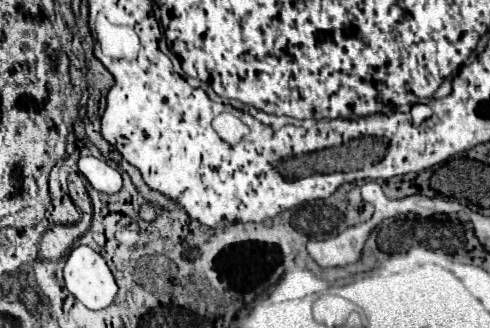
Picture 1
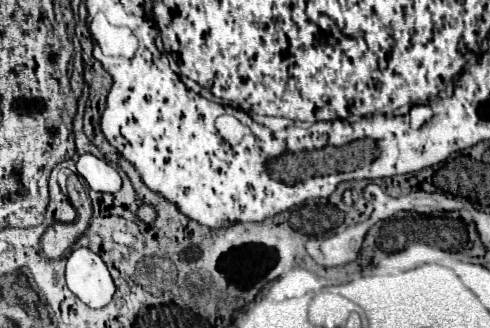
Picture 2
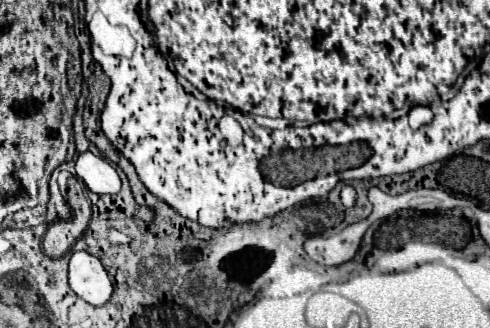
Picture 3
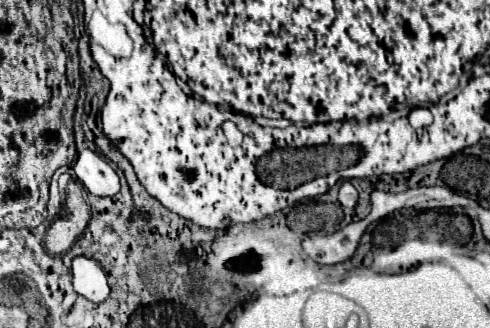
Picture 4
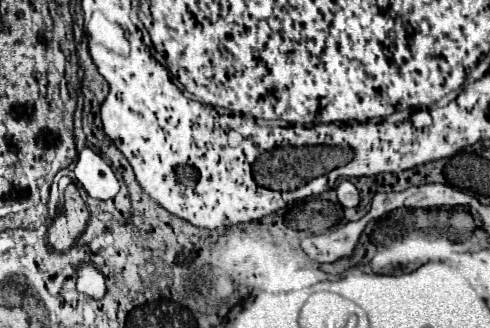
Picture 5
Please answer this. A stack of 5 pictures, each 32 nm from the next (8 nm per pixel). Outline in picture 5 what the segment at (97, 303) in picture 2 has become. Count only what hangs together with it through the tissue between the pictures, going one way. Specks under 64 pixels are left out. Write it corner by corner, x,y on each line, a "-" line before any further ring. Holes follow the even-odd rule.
82,262
78,266
78,284
76,286
78,286
80,292
88,294
94,300
100,300
106,294
104,276
90,262

